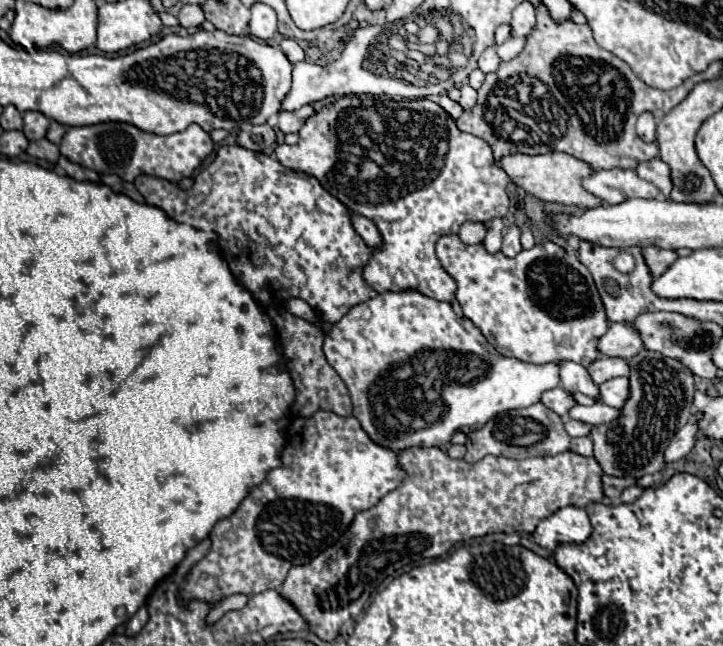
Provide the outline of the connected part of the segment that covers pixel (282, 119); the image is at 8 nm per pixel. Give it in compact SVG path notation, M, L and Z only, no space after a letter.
M305 104L303 108L299 110L293 110L293 112L279 112L279 128L283 134L287 132L299 132L299 128L303 126L303 122L313 114L313 106L311 104Z

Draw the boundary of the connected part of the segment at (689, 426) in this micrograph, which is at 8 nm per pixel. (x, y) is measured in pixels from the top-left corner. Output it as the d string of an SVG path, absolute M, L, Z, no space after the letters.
M695 412L689 422L673 436L669 448L665 450L665 462L675 462L683 456L687 456L687 452L693 448L697 434L699 434L699 420L701 420L701 412Z

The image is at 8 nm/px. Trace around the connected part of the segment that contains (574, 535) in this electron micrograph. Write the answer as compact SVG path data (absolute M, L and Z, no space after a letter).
M567 506L553 516L539 522L533 538L547 550L555 550L559 544L583 544L593 532L589 516L583 508Z

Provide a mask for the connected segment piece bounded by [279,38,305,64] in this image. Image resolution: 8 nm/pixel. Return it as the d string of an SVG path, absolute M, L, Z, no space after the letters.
M283 38L281 40L281 50L287 54L287 58L291 60L291 64L297 64L297 62L301 62L303 60L303 50L301 50L301 46L295 42L295 40L291 40L291 38Z

